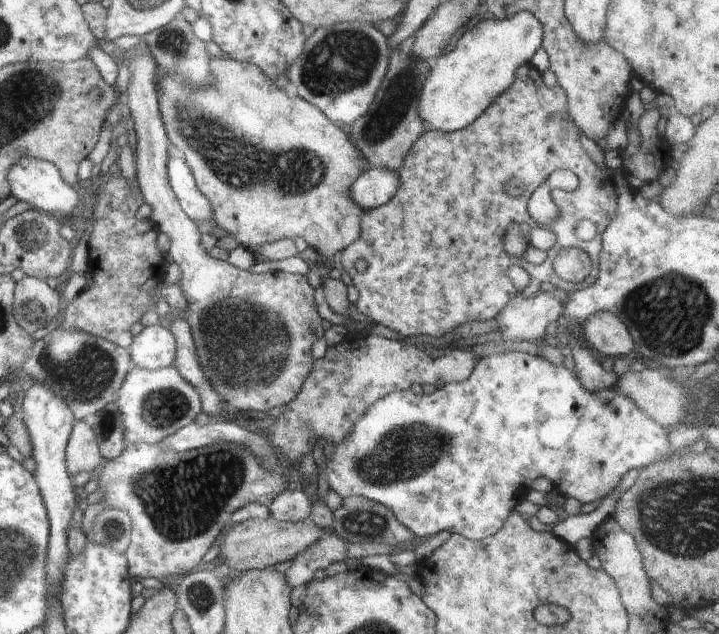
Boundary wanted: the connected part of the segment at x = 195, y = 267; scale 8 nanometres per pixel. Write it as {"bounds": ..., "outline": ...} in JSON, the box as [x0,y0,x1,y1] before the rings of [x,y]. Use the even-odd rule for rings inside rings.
{"bounds":[125,42,325,415],"outline":[[[140,42],[139,45],[136,45],[132,48],[133,54],[129,57],[129,71],[131,72],[131,78],[127,83],[127,100],[125,101],[126,113],[129,116],[129,121],[126,126],[129,126],[135,130],[137,148],[135,153],[135,175],[137,180],[137,186],[139,191],[143,196],[144,204],[150,206],[151,214],[149,218],[155,224],[159,232],[164,232],[166,236],[170,239],[170,249],[167,251],[170,256],[172,256],[173,261],[180,266],[182,269],[182,278],[178,282],[183,290],[184,296],[186,297],[188,303],[188,312],[185,319],[190,325],[191,333],[193,334],[193,339],[196,347],[196,354],[198,355],[198,360],[202,370],[205,372],[206,378],[210,381],[212,388],[222,397],[223,402],[228,402],[228,408],[236,410],[236,412],[244,412],[245,414],[263,415],[272,408],[276,406],[284,406],[289,402],[292,402],[297,394],[300,392],[302,385],[304,384],[305,378],[309,375],[309,372],[313,369],[313,362],[315,361],[314,355],[311,353],[312,344],[318,340],[318,338],[324,336],[325,330],[322,328],[323,318],[318,314],[317,306],[315,303],[315,289],[308,282],[307,275],[297,275],[295,273],[287,272],[272,272],[260,274],[251,274],[248,271],[239,269],[227,261],[221,261],[215,258],[212,258],[206,249],[200,247],[200,235],[198,228],[194,221],[184,212],[184,209],[180,206],[180,203],[177,201],[175,194],[172,192],[172,189],[169,185],[169,180],[167,177],[167,148],[170,144],[159,109],[159,104],[157,101],[157,78],[158,78],[158,66],[149,48],[145,45],[144,42]]]}

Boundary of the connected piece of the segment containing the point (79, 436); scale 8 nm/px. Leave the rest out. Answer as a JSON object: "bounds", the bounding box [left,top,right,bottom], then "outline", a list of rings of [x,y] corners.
{"bounds":[68,421,103,474],"outline":[[[76,421],[68,442],[68,465],[70,474],[86,471],[93,473],[103,465],[100,444],[93,433],[92,422]]]}

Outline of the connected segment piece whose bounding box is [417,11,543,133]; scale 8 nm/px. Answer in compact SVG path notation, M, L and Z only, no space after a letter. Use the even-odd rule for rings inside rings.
M520 11L511 17L480 21L474 32L465 32L450 52L442 53L427 72L421 91L417 113L425 131L453 133L474 122L490 103L508 89L514 80L518 65L530 63L534 52L541 47L543 28L530 11Z

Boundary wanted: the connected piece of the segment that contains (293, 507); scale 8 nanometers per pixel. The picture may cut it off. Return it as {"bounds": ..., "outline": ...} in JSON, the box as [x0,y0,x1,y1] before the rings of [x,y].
{"bounds":[270,488,311,522],"outline":[[[300,488],[282,491],[270,504],[271,516],[279,521],[306,522],[311,516],[311,498]]]}

